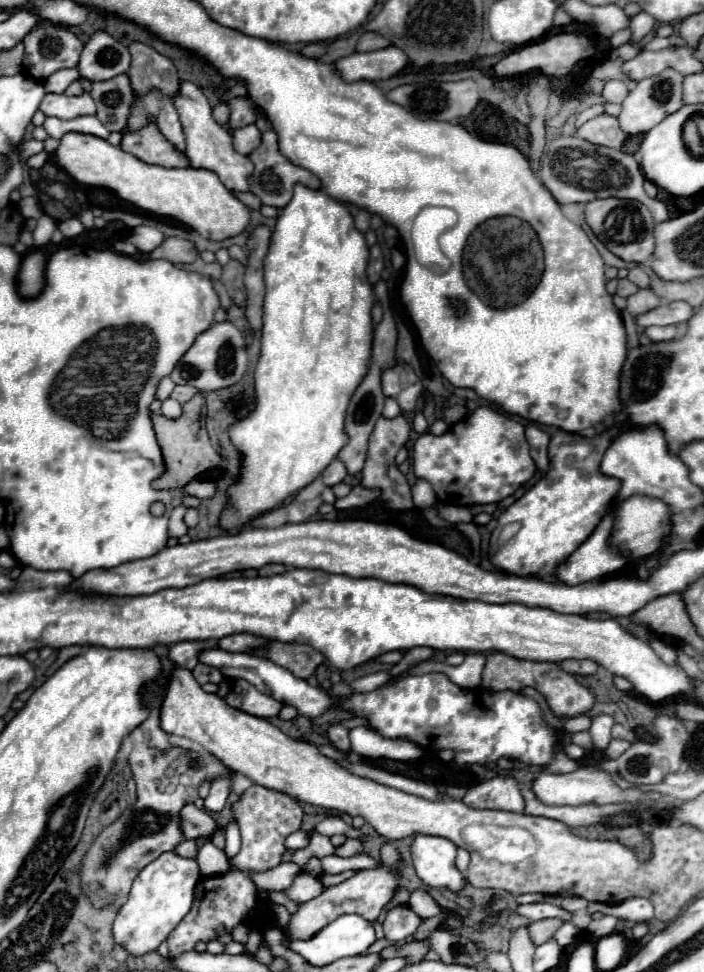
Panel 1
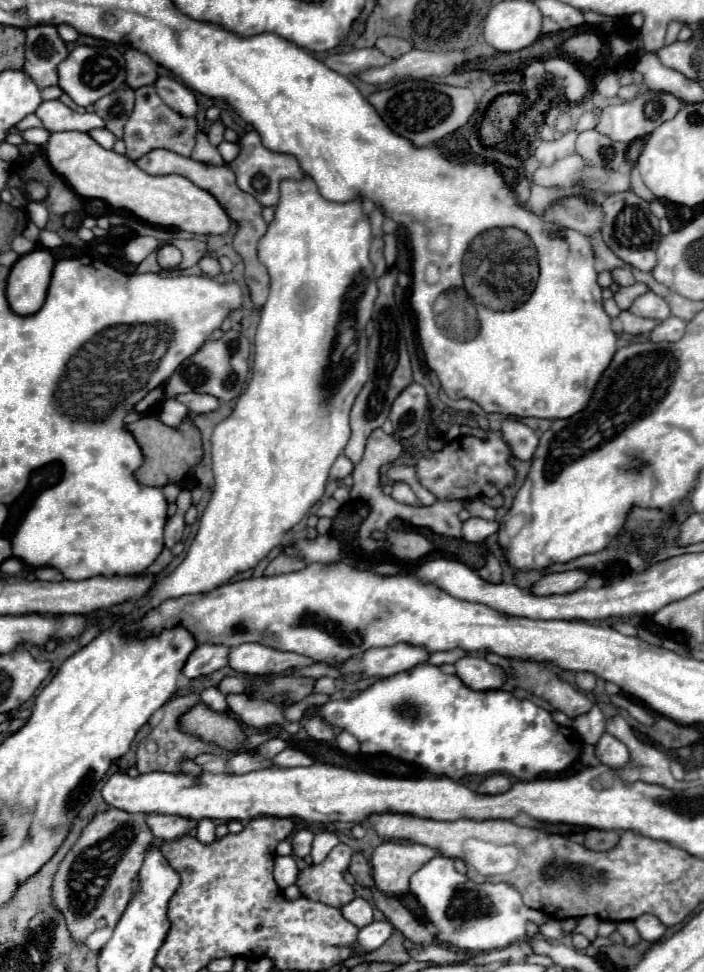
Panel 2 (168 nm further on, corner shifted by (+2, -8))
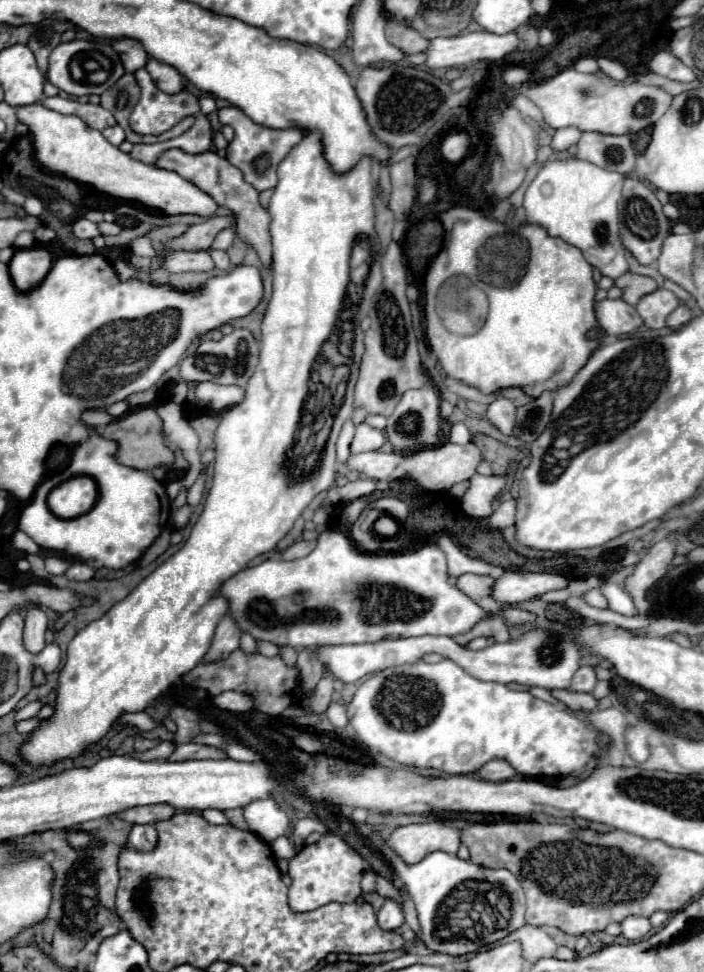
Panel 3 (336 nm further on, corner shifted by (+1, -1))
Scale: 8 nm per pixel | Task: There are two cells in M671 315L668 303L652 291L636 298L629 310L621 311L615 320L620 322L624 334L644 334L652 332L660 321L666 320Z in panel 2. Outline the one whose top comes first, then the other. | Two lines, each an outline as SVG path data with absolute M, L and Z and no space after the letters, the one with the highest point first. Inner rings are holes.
M652 291L636 298L629 311L635 316L658 321L666 320L671 315L668 303Z
M629 310L621 311L615 322L616 324L620 322L620 328L622 328L624 334L632 334L632 336L636 336L636 334L644 334L646 336L660 324L658 320L635 316Z

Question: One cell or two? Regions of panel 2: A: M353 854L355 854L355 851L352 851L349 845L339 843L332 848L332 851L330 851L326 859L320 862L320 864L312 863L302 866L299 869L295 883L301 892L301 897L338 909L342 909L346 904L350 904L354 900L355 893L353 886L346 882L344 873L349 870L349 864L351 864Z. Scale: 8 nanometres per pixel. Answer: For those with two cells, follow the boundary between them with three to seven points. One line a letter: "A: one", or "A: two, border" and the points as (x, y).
A: one

